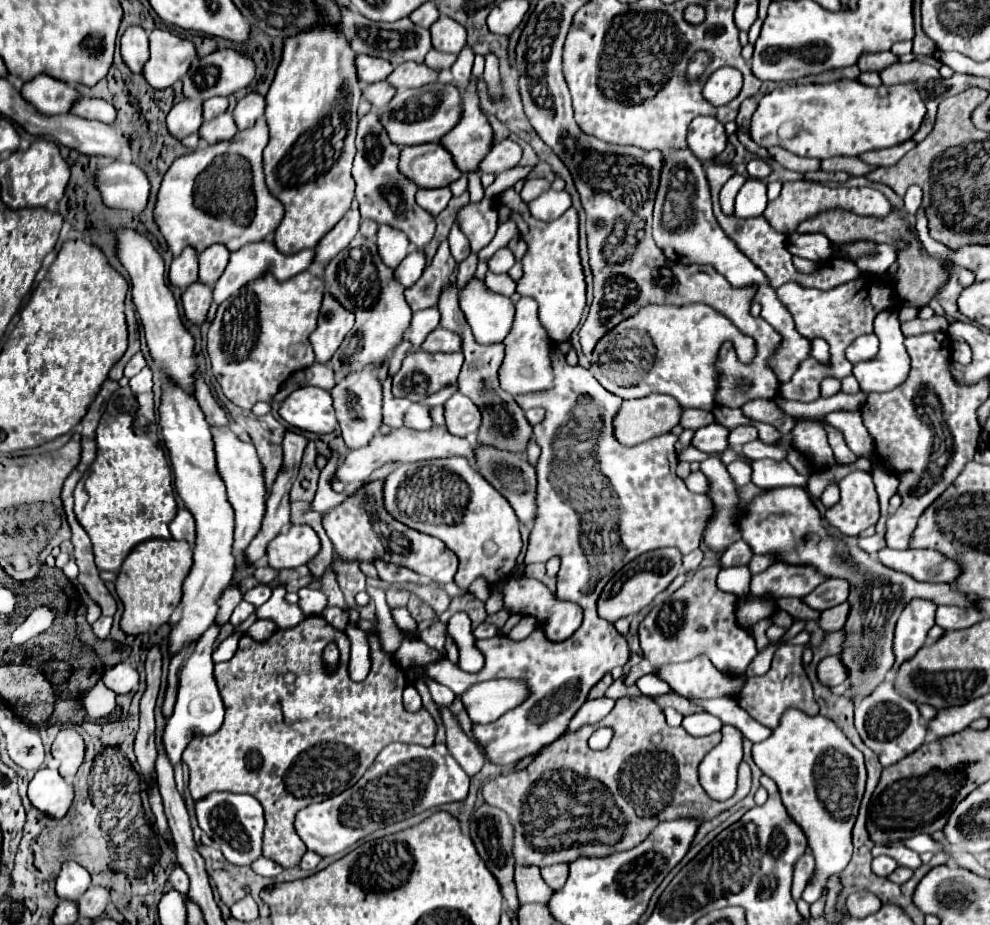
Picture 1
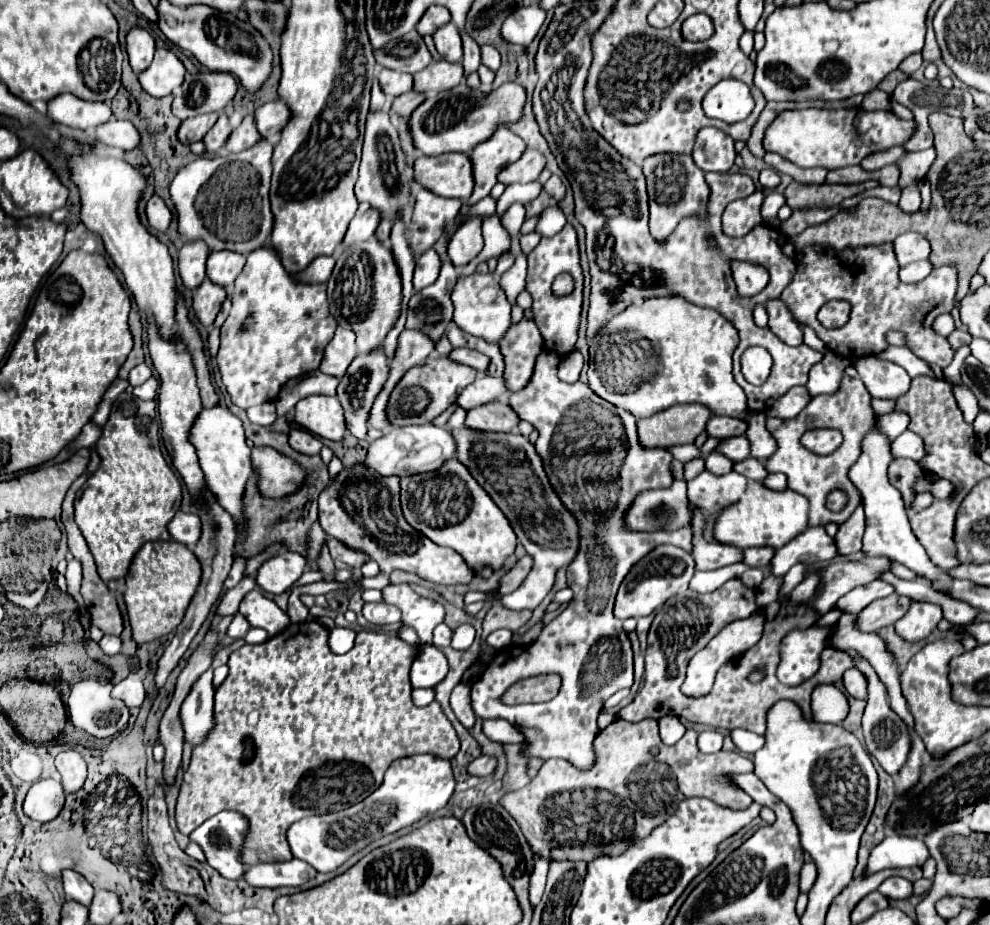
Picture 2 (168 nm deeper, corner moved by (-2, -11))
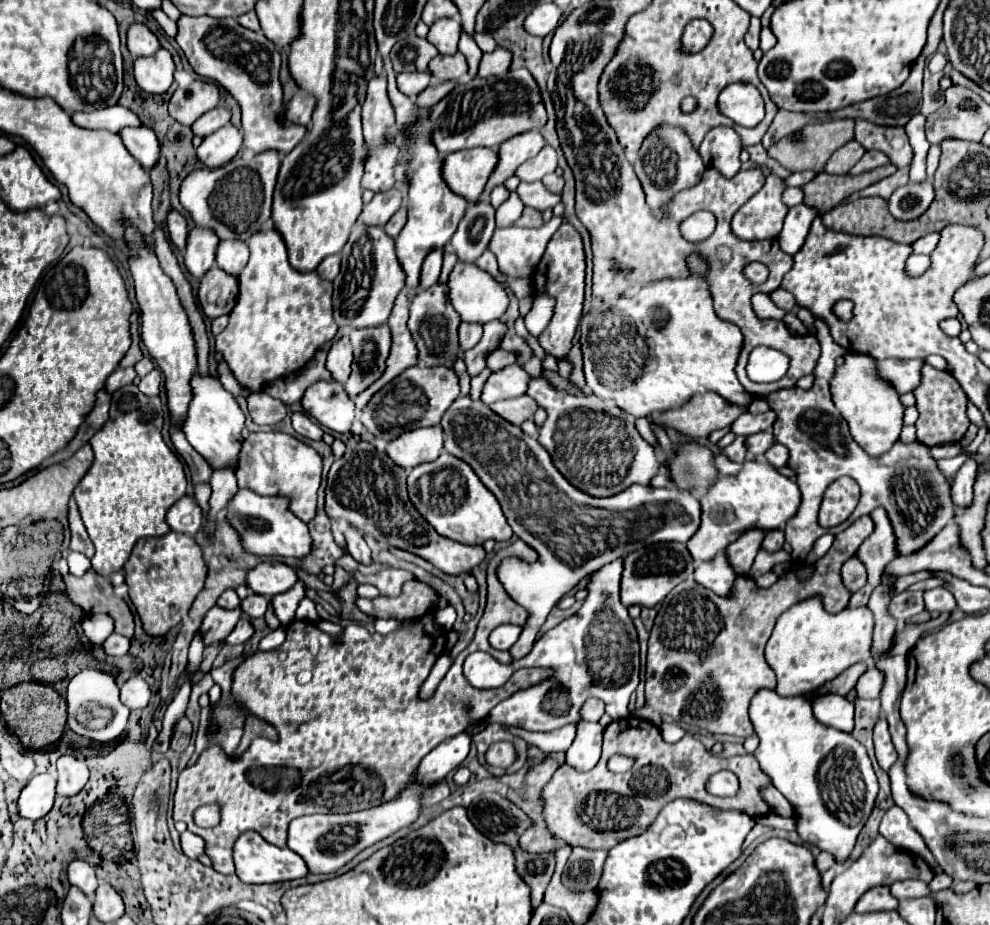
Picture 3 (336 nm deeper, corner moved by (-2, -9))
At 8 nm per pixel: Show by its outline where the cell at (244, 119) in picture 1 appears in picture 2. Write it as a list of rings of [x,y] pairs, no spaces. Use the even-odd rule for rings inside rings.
[[[284,100],[268,102],[256,110],[256,126],[270,144],[276,144],[280,140],[280,132],[284,124],[288,124],[290,120],[290,114],[292,112]]]

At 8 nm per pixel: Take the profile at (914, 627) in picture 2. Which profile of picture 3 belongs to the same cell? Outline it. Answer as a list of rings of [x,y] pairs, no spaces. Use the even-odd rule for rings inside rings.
[[[946,588],[926,590],[924,592],[924,604],[926,604],[928,612],[942,612],[942,610],[952,612],[956,608],[956,600]]]

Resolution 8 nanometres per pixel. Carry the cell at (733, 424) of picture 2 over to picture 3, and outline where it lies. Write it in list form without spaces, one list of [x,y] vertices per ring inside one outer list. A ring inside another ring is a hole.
[[[768,410],[766,414],[750,414],[750,412],[744,412],[736,418],[736,422],[732,422],[730,430],[736,434],[736,436],[748,436],[748,434],[756,434],[756,432],[762,432],[762,430],[770,430],[772,428],[772,422],[774,422],[776,414],[772,410]]]

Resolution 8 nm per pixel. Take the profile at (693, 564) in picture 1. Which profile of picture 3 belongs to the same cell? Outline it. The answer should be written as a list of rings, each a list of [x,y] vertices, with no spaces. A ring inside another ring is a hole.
[[[748,530],[744,532],[734,544],[730,544],[724,552],[728,558],[728,564],[736,570],[736,574],[748,574],[750,566],[760,550],[760,542],[762,542],[764,534],[760,534],[760,530]]]

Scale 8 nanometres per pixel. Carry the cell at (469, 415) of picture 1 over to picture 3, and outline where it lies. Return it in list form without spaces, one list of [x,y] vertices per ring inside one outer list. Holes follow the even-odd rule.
[[[518,396],[518,398],[512,398],[512,400],[494,402],[494,404],[490,404],[490,410],[496,412],[500,418],[508,420],[510,424],[520,426],[524,420],[532,418],[538,408],[536,408],[536,402],[532,402],[532,398]]]

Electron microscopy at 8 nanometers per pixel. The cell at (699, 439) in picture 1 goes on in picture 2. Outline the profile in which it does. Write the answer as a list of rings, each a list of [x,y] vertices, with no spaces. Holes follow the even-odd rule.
[[[734,436],[734,438],[726,438],[720,442],[720,446],[716,448],[718,452],[724,452],[728,458],[732,458],[734,462],[744,460],[750,456],[750,444],[746,436]]]

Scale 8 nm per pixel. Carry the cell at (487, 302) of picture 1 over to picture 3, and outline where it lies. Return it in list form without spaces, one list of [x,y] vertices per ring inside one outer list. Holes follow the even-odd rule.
[[[458,262],[454,266],[454,270],[450,272],[450,302],[454,306],[454,310],[460,314],[462,322],[478,322],[478,324],[488,324],[492,320],[498,320],[506,308],[508,308],[508,294],[504,290],[504,286],[486,270],[478,268],[476,264],[464,264]]]

